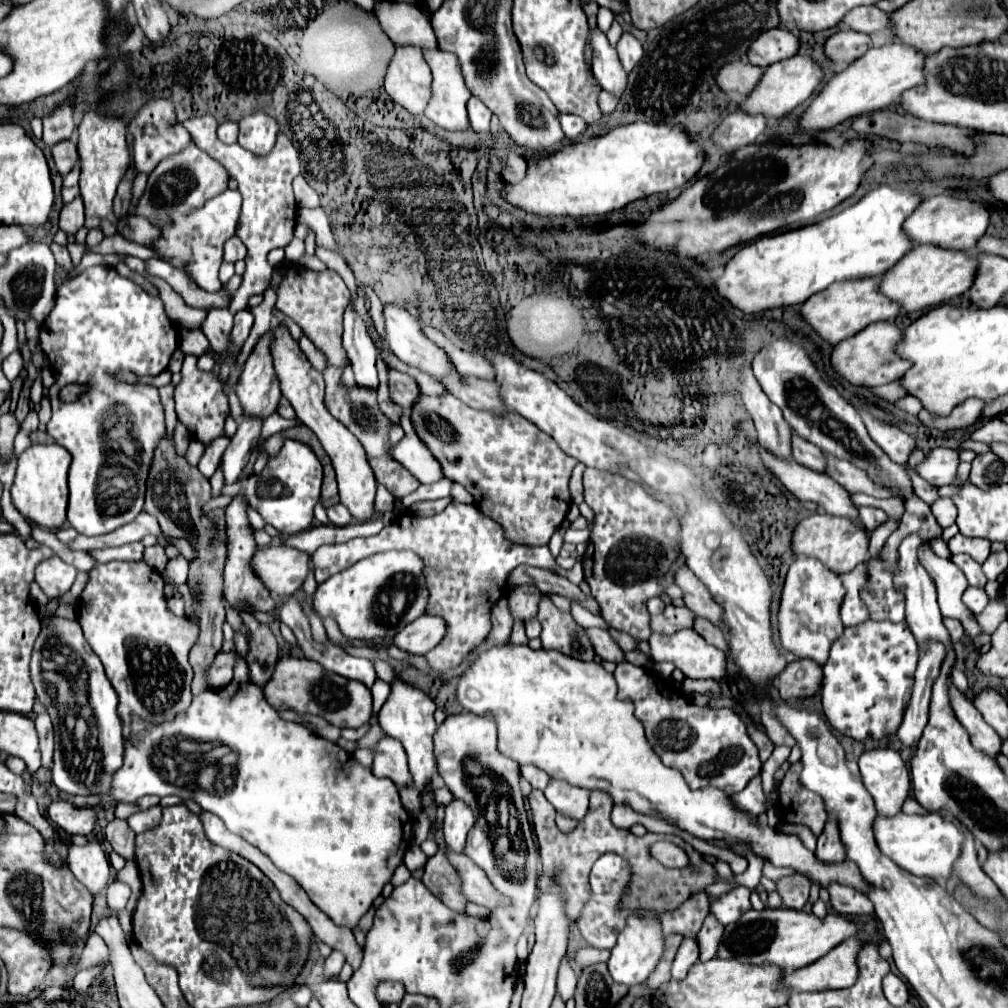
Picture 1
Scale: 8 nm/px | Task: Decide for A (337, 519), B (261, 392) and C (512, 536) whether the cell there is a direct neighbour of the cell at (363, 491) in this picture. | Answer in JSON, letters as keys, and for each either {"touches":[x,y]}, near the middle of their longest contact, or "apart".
{"A":{"touches":[348,511]},"B":{"touches":[273,362]},"C":"apart"}

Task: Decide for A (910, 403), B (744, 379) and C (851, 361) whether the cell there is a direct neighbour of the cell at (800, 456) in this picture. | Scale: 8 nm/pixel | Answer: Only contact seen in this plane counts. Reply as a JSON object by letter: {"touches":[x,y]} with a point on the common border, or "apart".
{"A":"apart","B":{"touches":[791,445]},"C":"apart"}

